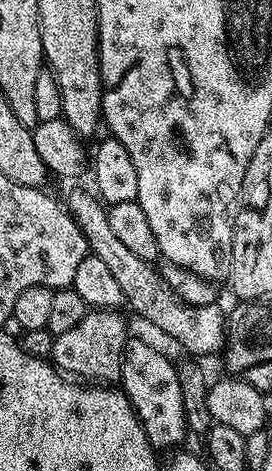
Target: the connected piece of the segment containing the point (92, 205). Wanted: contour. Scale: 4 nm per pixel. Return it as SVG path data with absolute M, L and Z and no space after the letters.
M91 191L72 192L66 199L68 213L82 230L91 255L102 258L102 262L110 270L110 275L118 281L122 289L124 303L133 308L148 324L153 324L160 332L165 332L180 348L185 348L192 358L208 356L211 352L219 353L226 343L226 312L220 309L216 302L211 304L187 304L178 298L166 286L160 276L159 267L155 263L138 258L131 250L126 250L125 244L117 239L110 226L109 209Z

